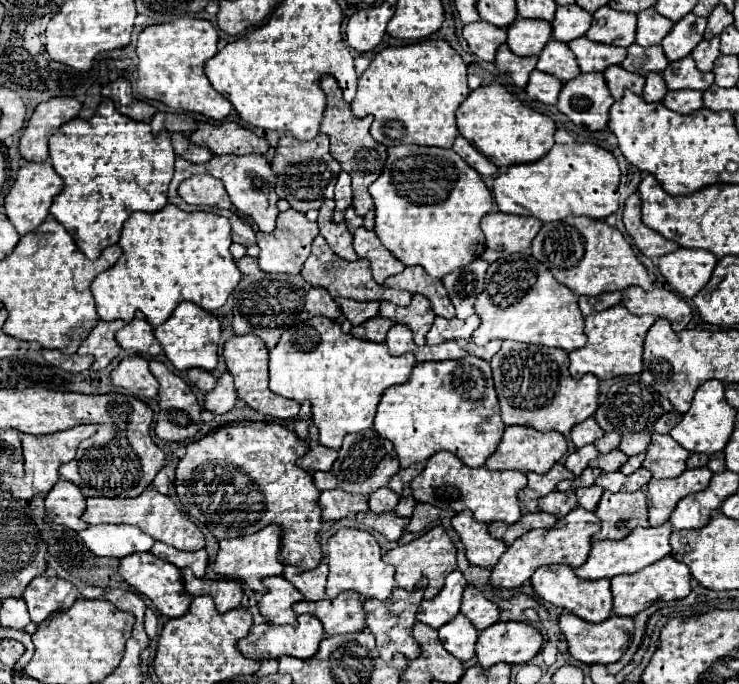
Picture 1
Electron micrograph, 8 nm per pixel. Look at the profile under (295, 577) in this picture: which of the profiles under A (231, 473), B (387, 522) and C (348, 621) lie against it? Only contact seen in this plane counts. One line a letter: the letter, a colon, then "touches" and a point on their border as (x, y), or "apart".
A: touches (301, 568)
B: apart
C: touches (314, 601)

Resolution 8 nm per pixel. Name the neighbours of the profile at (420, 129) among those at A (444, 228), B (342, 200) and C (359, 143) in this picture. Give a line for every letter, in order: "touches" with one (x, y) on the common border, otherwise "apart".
A: touches (420, 145)
B: apart
C: touches (369, 126)

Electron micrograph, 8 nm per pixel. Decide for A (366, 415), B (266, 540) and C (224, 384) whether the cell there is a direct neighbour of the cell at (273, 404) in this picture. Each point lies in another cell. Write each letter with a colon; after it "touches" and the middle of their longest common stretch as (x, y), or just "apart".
A: touches (273, 391)
B: apart
C: touches (234, 383)

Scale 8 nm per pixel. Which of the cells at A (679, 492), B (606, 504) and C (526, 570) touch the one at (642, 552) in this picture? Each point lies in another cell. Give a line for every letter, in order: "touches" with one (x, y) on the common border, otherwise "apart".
A: touches (659, 525)
B: touches (622, 537)
C: touches (587, 556)

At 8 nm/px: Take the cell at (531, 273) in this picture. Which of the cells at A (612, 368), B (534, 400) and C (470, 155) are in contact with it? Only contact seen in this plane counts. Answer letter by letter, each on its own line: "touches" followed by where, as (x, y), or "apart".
A: touches (585, 335)
B: touches (537, 344)
C: apart

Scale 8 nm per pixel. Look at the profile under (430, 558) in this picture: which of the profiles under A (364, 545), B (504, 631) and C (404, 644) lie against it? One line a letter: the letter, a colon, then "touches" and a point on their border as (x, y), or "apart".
A: touches (392, 566)
B: apart
C: touches (415, 586)

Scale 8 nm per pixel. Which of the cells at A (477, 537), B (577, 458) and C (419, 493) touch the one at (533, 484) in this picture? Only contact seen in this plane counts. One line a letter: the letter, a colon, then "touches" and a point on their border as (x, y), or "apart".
A: apart
B: touches (569, 470)
C: touches (522, 487)

